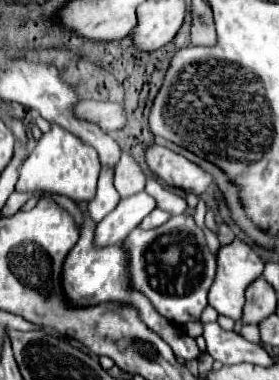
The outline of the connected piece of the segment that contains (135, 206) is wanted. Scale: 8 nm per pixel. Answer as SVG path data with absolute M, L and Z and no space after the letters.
M135 193L119 201L119 205L101 219L95 231L97 245L121 243L139 223L157 207L157 201L149 193Z

